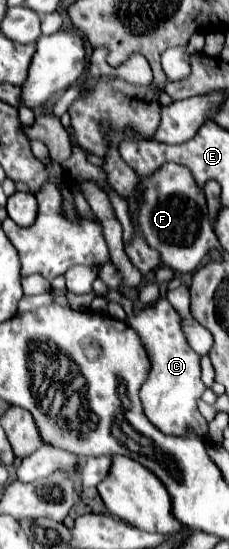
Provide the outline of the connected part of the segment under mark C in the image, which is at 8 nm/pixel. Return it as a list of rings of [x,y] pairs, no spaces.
[[[160,298],[138,316],[132,316],[128,324],[140,336],[140,342],[150,358],[150,372],[146,384],[140,388],[140,400],[146,418],[150,418],[150,422],[166,436],[186,436],[192,430],[200,440],[204,440],[206,426],[206,444],[210,446],[212,438],[208,432],[208,422],[196,408],[198,398],[206,390],[200,380],[200,356],[188,346],[184,334],[180,332],[180,318],[172,304],[166,298]]]

